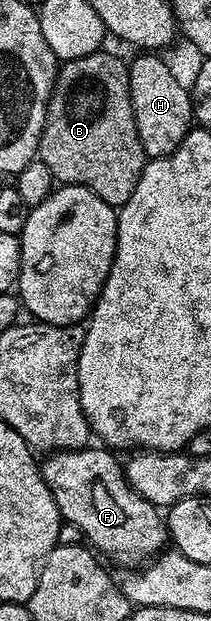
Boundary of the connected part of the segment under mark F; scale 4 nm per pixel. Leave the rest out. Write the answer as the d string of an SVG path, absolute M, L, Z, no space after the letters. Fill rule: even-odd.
M95 446L48 454L41 463L43 480L49 485L49 493L53 493L53 501L57 501L60 516L77 525L77 529L83 531L84 540L100 556L131 563L127 565L142 564L168 546L169 532L164 516L160 508L145 501L145 497L130 487L124 464L118 463L106 446Z

